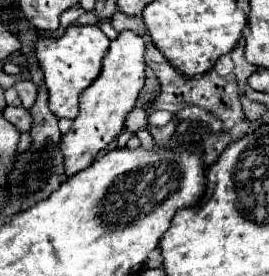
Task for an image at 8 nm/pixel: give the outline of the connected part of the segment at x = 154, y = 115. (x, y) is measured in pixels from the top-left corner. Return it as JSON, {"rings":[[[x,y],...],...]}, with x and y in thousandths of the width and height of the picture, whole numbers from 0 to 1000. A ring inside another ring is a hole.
{"rings":[[[610,399],[550,406],[550,449],[558,457],[617,457],[632,435],[639,435],[639,406],[610,406]]]}

